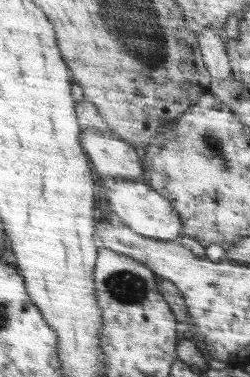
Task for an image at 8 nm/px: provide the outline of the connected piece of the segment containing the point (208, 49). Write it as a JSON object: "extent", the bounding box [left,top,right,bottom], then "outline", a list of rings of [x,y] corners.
{"extent":[197,29,232,81],"outline":[[[218,29],[202,31],[197,35],[197,42],[200,44],[202,53],[205,54],[206,67],[209,68],[214,81],[232,79],[232,68],[225,45],[220,39],[220,31]]]}

